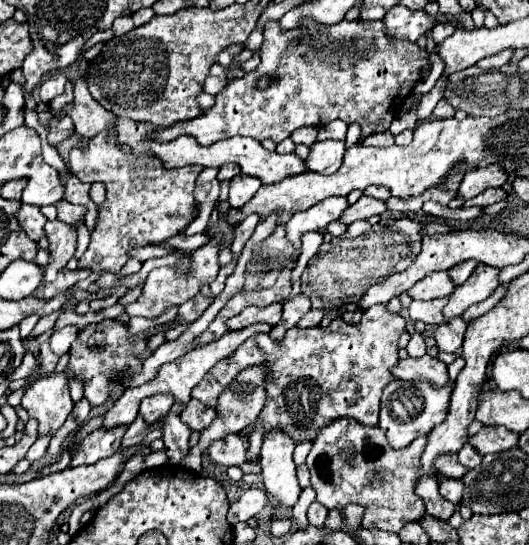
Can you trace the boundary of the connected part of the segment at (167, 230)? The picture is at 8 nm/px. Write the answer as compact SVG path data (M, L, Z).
M107 132L97 134L85 150L77 150L69 156L71 172L81 182L103 182L107 190L105 202L97 212L89 248L79 258L79 268L91 268L93 272L119 272L127 262L127 250L145 244L161 244L191 224L195 218L195 178L203 170L199 166L165 170L159 160L149 156L123 154L121 148L115 146L115 136L107 136Z

